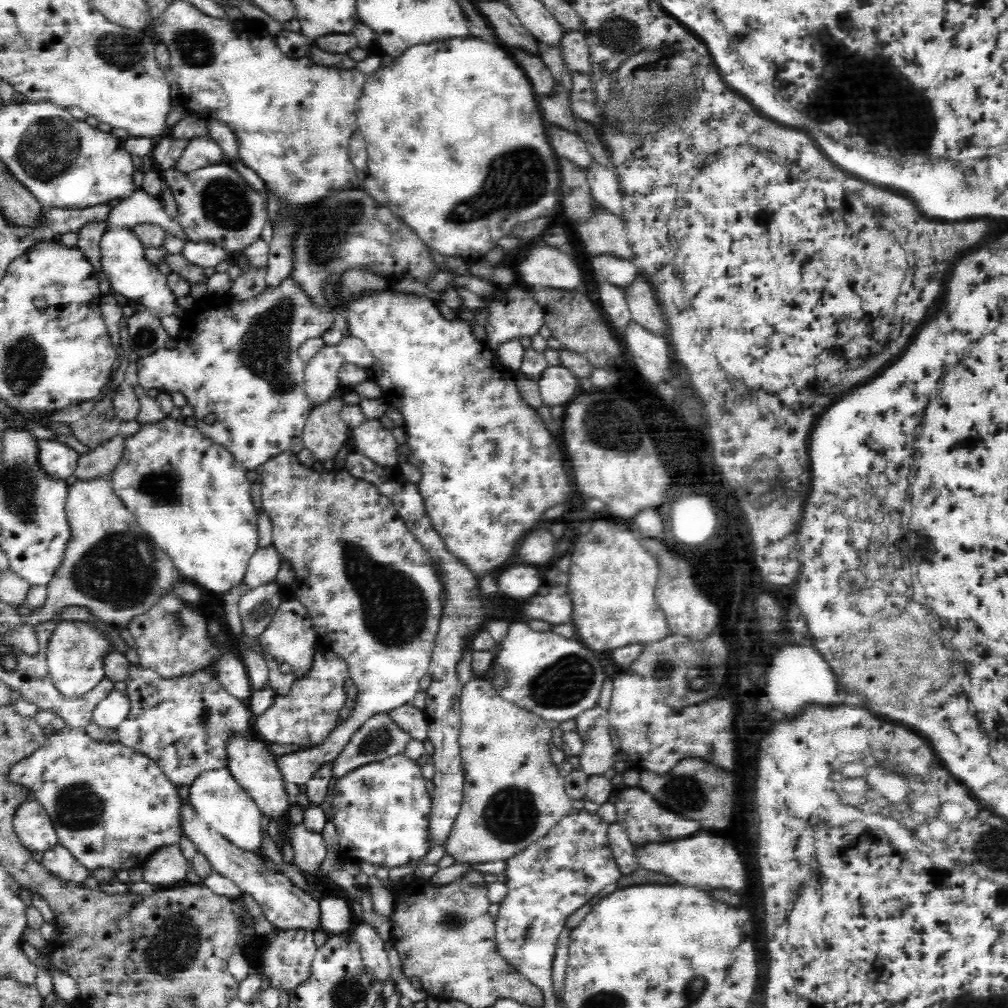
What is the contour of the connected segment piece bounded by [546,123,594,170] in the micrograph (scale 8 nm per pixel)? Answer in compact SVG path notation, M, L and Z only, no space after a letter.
M546 123L549 141L558 157L567 158L582 169L589 167L594 161L588 153L581 136L574 131L568 131L556 125Z

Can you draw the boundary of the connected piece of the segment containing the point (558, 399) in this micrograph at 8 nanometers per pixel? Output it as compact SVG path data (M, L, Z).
M547 366L537 380L539 393L546 406L569 403L580 392L578 379L565 366Z

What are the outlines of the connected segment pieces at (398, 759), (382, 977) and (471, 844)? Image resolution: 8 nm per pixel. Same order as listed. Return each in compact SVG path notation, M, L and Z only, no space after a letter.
M404 753L389 756L380 762L370 762L348 772L337 780L331 801L331 823L337 830L339 852L345 859L370 862L376 866L402 866L415 863L426 856L431 846L429 818L431 817L431 792L424 786L424 777L417 761L411 760Z
M363 921L354 926L352 934L359 944L365 970L374 976L378 983L386 984L392 972L387 952L384 949L386 938L380 936L376 927L368 926Z
M474 678L462 687L460 712L459 755L464 771L463 801L445 842L445 854L468 864L507 861L548 834L553 826L572 812L572 799L565 791L565 777L550 758L552 728L550 722L540 718L540 715L524 710L500 695L491 695L488 682L480 678Z

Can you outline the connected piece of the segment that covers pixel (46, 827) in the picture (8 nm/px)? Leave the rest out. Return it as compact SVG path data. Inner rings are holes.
M37 800L23 802L13 816L13 829L30 851L44 852L58 842L55 826Z

